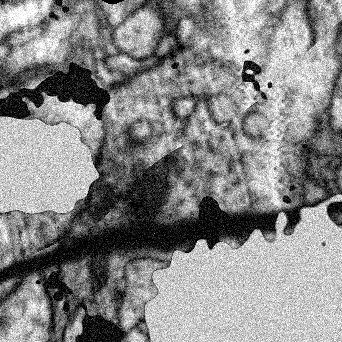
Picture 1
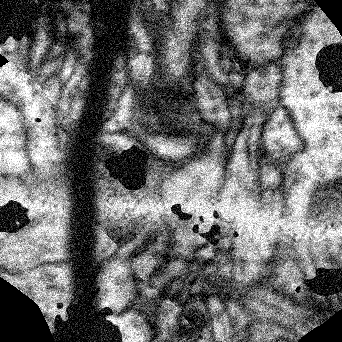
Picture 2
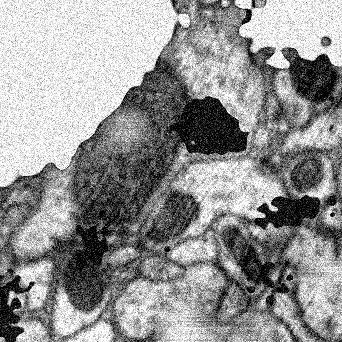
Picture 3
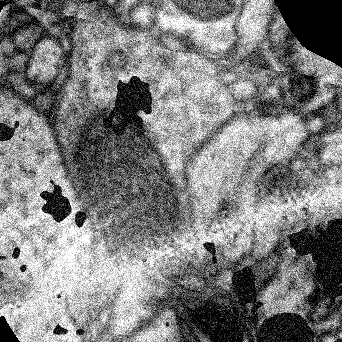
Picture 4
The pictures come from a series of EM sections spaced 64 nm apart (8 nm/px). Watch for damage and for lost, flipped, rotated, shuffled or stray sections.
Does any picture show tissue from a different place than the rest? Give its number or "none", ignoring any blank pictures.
2

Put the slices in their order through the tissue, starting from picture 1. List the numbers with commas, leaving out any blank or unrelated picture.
1, 4, 3

